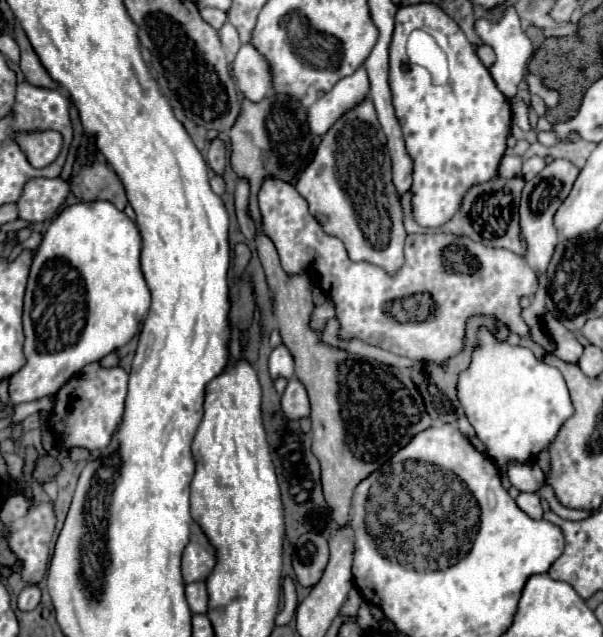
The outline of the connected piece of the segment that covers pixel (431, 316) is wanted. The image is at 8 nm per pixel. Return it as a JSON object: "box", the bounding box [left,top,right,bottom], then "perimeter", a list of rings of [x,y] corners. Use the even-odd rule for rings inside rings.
{"box":[257,176,539,364],"perimeter":[[[269,176],[269,180],[265,180],[265,184],[261,184],[261,192],[257,194],[257,202],[259,202],[259,210],[261,210],[261,232],[265,232],[265,236],[269,236],[279,252],[279,258],[281,258],[281,266],[285,268],[285,272],[289,276],[295,276],[295,274],[303,274],[305,268],[309,268],[311,264],[311,270],[317,274],[317,288],[321,288],[321,292],[325,292],[333,302],[335,302],[335,312],[337,312],[337,320],[339,320],[339,336],[343,340],[351,340],[351,338],[357,338],[357,340],[363,340],[371,346],[377,346],[377,348],[383,348],[383,350],[389,350],[397,356],[405,356],[413,362],[421,360],[425,364],[445,364],[445,360],[449,360],[449,356],[455,356],[457,352],[461,352],[461,348],[465,348],[465,326],[467,326],[467,320],[473,318],[473,316],[491,316],[495,318],[499,324],[507,326],[511,334],[517,334],[517,336],[529,336],[529,326],[525,324],[525,320],[521,318],[521,298],[523,296],[535,296],[535,292],[539,290],[539,280],[537,280],[537,274],[533,272],[533,268],[529,268],[529,264],[525,264],[525,260],[509,250],[503,250],[503,248],[487,248],[483,244],[477,244],[465,236],[453,236],[453,234],[409,234],[407,240],[405,240],[405,264],[403,268],[397,272],[397,276],[387,276],[381,268],[369,264],[369,262],[351,262],[349,256],[347,256],[347,250],[343,246],[343,242],[339,238],[333,238],[329,234],[323,232],[321,224],[309,214],[309,202],[291,186],[291,184],[285,184],[283,180],[277,180],[275,176]]]}

